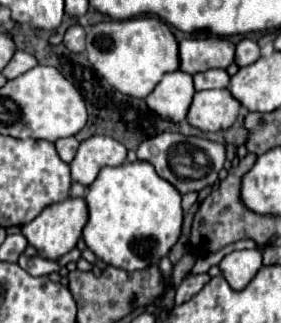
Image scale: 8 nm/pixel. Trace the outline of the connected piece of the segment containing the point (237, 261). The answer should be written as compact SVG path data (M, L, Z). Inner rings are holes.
M241 249L233 251L223 257L219 263L221 275L227 279L227 283L235 289L241 291L247 287L247 283L255 277L255 273L261 267L261 253L257 249Z

